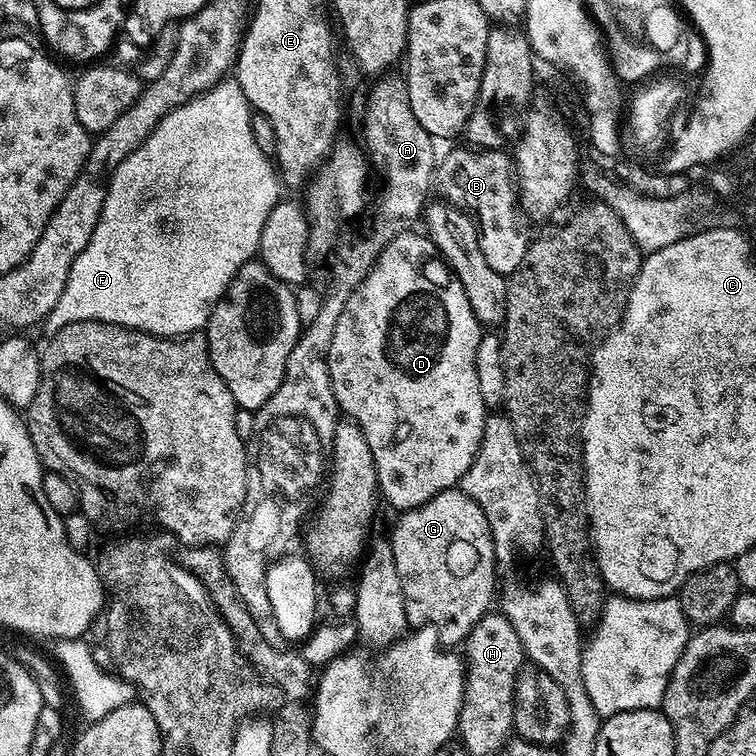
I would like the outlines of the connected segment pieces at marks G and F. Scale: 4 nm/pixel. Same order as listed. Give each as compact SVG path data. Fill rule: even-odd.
M454 487L430 498L422 506L401 511L399 516L400 521L392 528L390 543L394 566L402 582L408 623L413 629L434 628L441 645L459 645L468 631L493 607L492 595L496 592L498 561L486 514L478 506L478 502L474 502L474 498L461 492L459 487Z
M225 78L210 91L202 93L187 104L181 104L170 114L166 114L166 118L162 118L162 122L148 135L146 142L142 142L142 146L138 146L138 150L134 150L134 154L130 154L120 163L118 170L114 170L112 179L108 182L106 202L102 206L98 226L94 226L94 234L86 250L82 250L82 254L74 258L74 266L70 266L70 278L66 278L66 290L62 290L58 306L54 306L54 310L50 310L50 314L42 322L45 333L51 334L74 322L87 320L136 328L139 332L149 332L151 336L173 338L207 329L212 307L222 299L238 270L242 270L242 266L259 253L262 226L266 226L270 210L274 210L274 206L282 200L282 180L278 175L277 165L270 159L269 153L258 150L258 142L254 142L254 130L250 130L252 114L253 109L246 94L242 94L240 84L234 78Z

